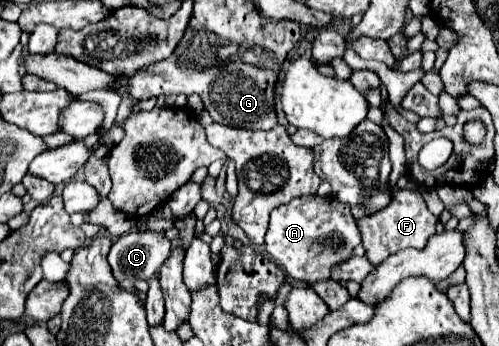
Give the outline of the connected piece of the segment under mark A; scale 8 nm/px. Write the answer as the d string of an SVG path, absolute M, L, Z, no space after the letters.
M306 195L292 199L270 213L264 249L288 277L314 285L318 281L328 281L332 267L350 259L354 255L354 247L360 243L362 235L358 233L358 225L346 203L336 197Z

